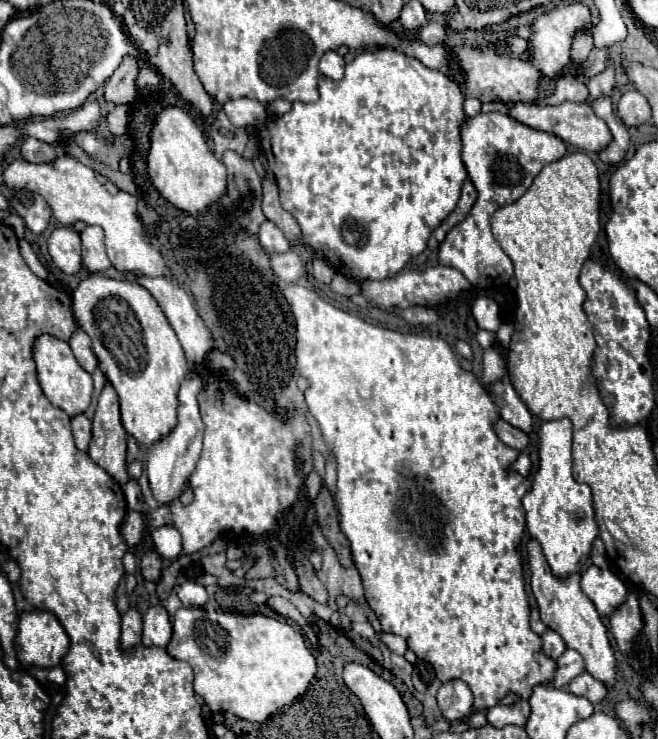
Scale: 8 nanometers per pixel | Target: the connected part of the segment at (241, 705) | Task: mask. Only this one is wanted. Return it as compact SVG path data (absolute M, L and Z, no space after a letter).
M179 608L173 616L173 638L167 646L169 656L183 660L193 668L195 692L205 700L211 712L231 712L249 722L265 722L271 714L301 696L315 676L315 658L305 638L291 624L261 614L241 616L231 612L209 612L205 608Z

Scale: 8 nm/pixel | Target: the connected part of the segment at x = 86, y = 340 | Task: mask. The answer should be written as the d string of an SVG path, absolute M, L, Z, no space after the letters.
M79 328L79 330L75 332L75 336L69 340L69 346L71 346L77 362L79 362L89 374L93 374L93 370L97 368L97 356L95 356L95 352L93 352L93 348L91 348L91 338Z

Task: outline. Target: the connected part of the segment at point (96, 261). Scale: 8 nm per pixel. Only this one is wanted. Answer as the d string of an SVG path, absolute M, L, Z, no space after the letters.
M87 226L81 234L83 240L83 268L87 272L105 272L111 262L103 248L103 230Z

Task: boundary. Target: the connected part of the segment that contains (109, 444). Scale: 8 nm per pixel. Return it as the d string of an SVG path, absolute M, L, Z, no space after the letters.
M105 382L103 392L97 402L93 418L93 440L89 446L89 456L95 464L105 468L119 484L127 484L127 432L121 424L119 398L115 388Z

